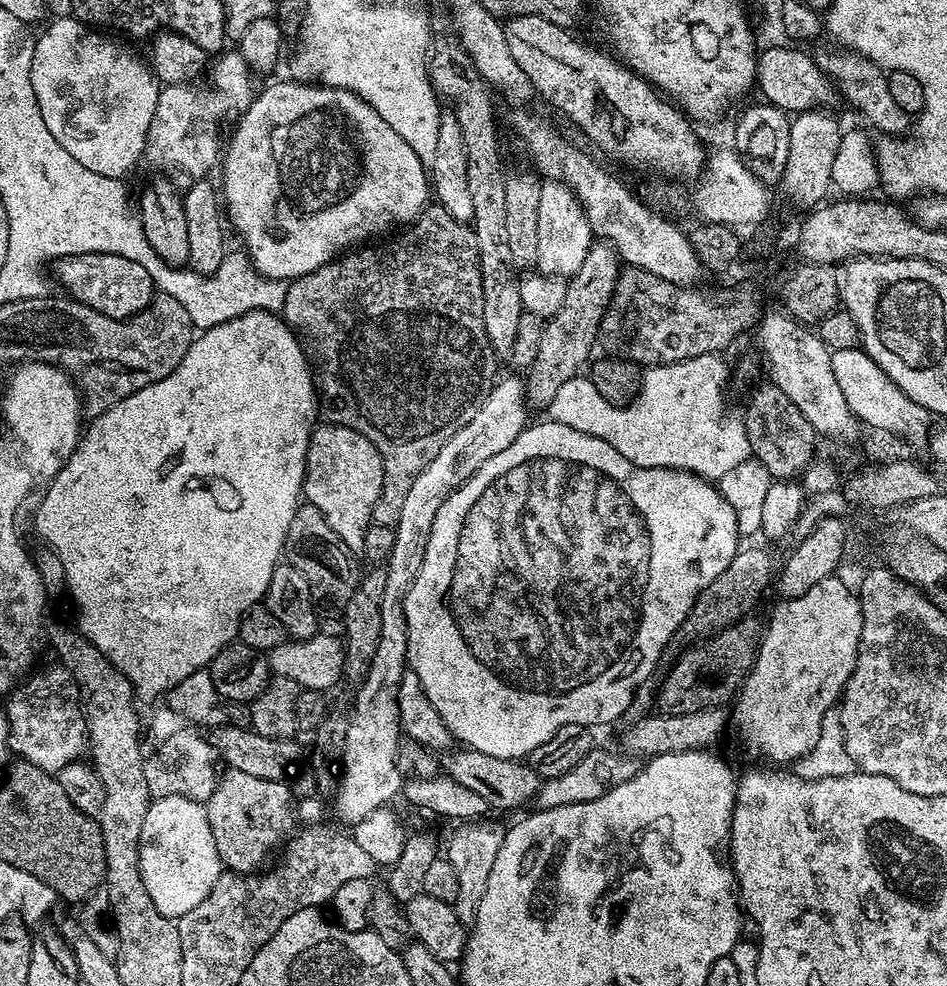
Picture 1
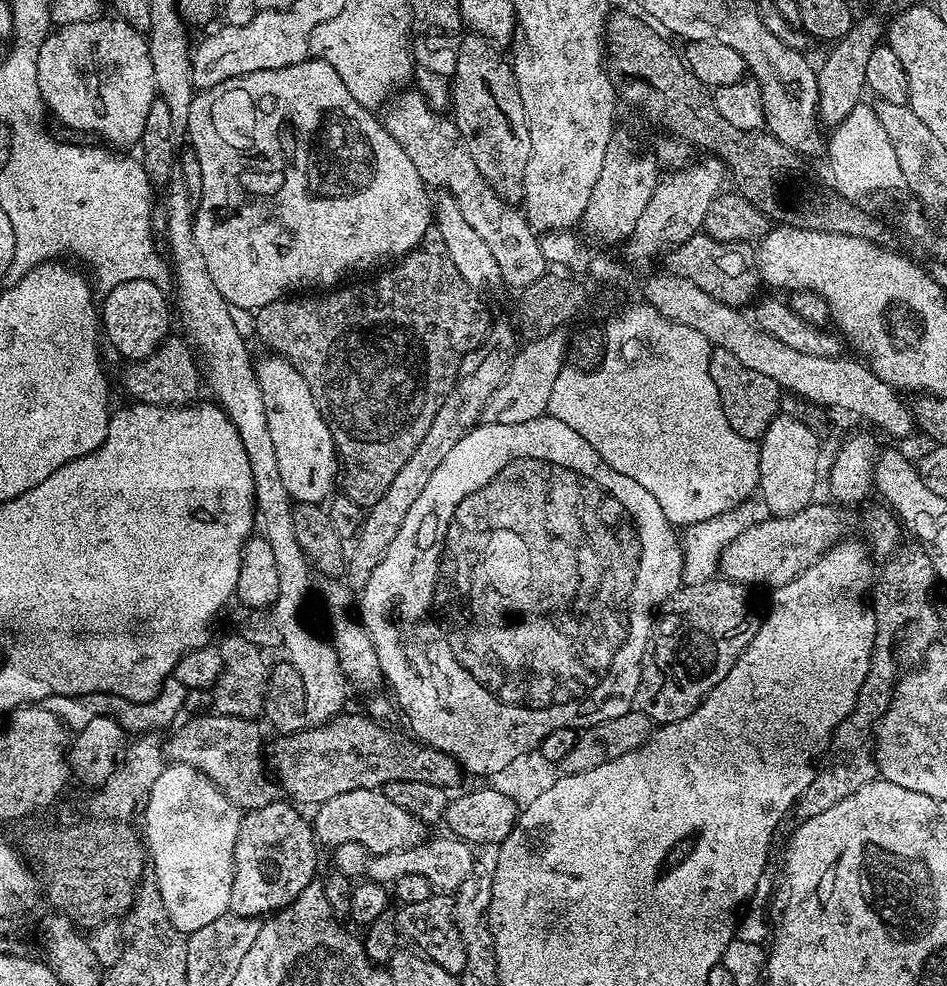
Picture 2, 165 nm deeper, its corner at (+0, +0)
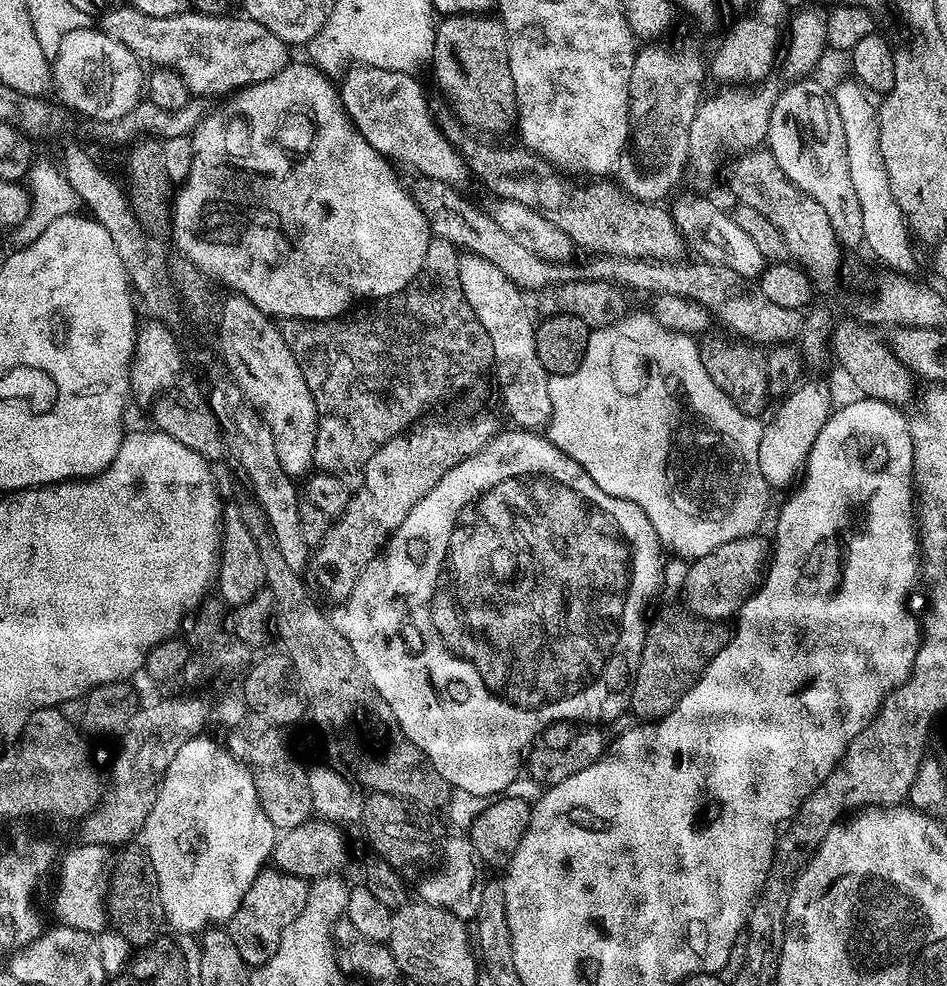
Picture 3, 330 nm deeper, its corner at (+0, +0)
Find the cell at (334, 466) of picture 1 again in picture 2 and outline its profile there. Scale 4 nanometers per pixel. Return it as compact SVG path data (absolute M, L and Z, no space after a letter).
M268 354L265 360L257 359L254 367L258 386L261 387L262 402L265 403L266 422L275 457L278 460L282 483L296 504L323 505L337 491L338 477L342 472L340 457L336 455L336 443L328 421L320 413L318 402L314 402L314 394L310 394L310 386L306 386L306 378L302 378L302 374L294 370L290 361L279 354Z

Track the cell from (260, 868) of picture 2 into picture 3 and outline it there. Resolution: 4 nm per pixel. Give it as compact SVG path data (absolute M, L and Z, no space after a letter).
M261 871L256 877L245 894L244 901L226 924L230 938L234 938L234 946L238 946L238 954L242 954L242 958L250 966L261 966L274 958L286 926L290 926L294 918L302 914L302 906L306 906L308 897L307 879L268 871Z

